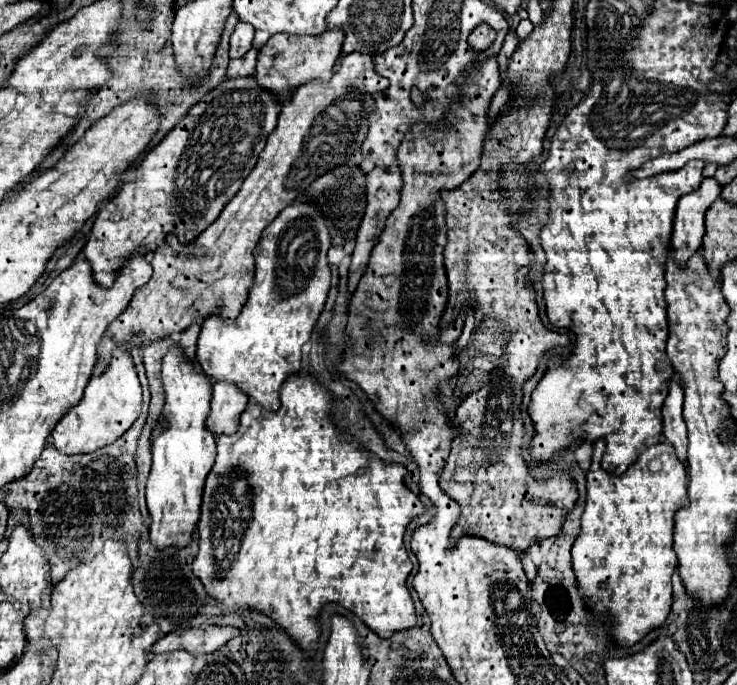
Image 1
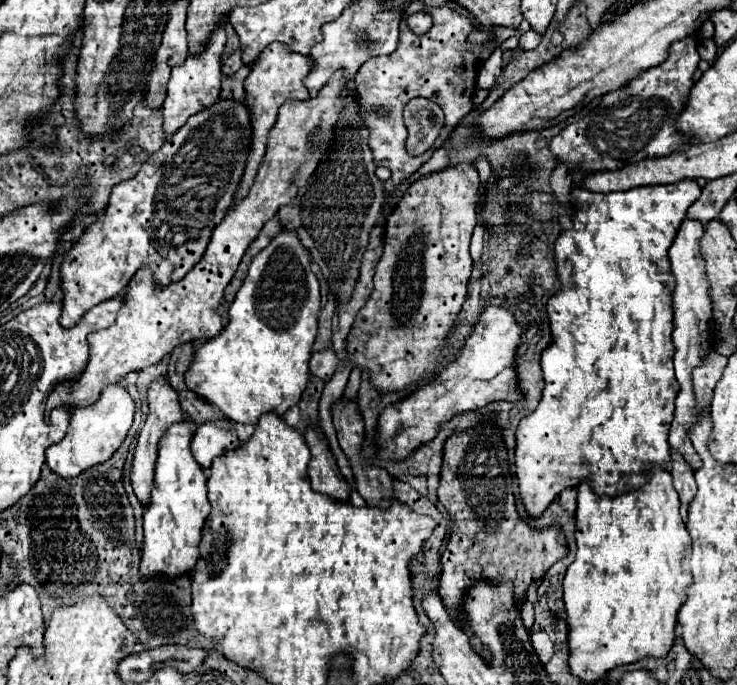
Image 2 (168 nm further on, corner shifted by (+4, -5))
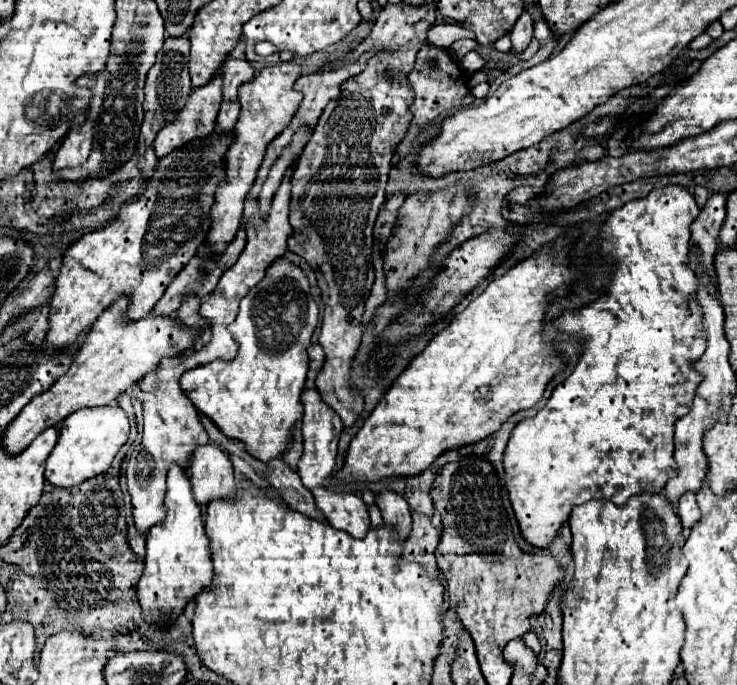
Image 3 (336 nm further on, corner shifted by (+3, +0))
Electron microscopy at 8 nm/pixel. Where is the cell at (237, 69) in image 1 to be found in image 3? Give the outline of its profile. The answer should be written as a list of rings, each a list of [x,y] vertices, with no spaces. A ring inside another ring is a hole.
[[[224,101],[222,107],[220,107],[220,113],[218,113],[216,129],[232,129],[234,123],[236,123],[236,119],[238,119],[238,111],[240,111],[238,101],[234,101],[234,103]]]

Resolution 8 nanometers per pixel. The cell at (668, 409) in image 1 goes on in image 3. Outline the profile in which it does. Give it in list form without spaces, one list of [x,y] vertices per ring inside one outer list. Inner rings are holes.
[[[686,493],[686,495],[680,499],[678,517],[680,517],[684,529],[692,529],[692,527],[700,521],[700,509],[698,509],[696,495],[694,495],[694,493]]]

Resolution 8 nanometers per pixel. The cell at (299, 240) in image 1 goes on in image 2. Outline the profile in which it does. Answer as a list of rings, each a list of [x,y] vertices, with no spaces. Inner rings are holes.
[[[283,228],[271,238],[269,246],[251,260],[247,278],[229,308],[229,324],[219,336],[201,340],[195,346],[195,358],[185,372],[185,384],[233,422],[257,424],[259,416],[271,410],[285,414],[285,410],[299,400],[309,378],[307,362],[317,336],[319,300],[319,280],[311,270],[311,254],[299,242],[295,230]]]

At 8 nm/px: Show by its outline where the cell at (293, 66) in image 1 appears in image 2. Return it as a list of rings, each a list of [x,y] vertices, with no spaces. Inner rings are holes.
[[[283,44],[267,46],[267,50],[263,50],[259,54],[259,58],[253,62],[253,70],[245,80],[245,92],[247,92],[245,102],[251,110],[251,124],[253,124],[255,134],[253,134],[253,148],[251,148],[251,154],[247,158],[247,170],[243,174],[243,182],[239,184],[235,200],[243,198],[247,194],[247,190],[251,186],[251,180],[257,174],[257,168],[259,168],[259,164],[263,160],[263,154],[265,154],[265,144],[267,144],[269,130],[273,128],[273,124],[277,120],[279,106],[289,98],[295,98],[295,100],[307,100],[309,98],[309,90],[303,86],[303,80],[313,70],[313,66],[315,66],[313,58],[303,56],[303,54],[295,54],[293,50],[287,50],[287,46],[283,46]]]

